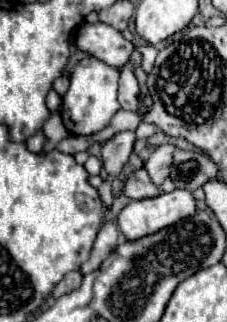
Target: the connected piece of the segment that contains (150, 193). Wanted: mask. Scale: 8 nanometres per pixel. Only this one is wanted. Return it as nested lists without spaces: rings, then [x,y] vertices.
[[[138,168],[132,172],[124,184],[124,196],[130,200],[144,200],[144,198],[154,198],[160,196],[160,188],[150,180],[148,172],[144,168]]]

